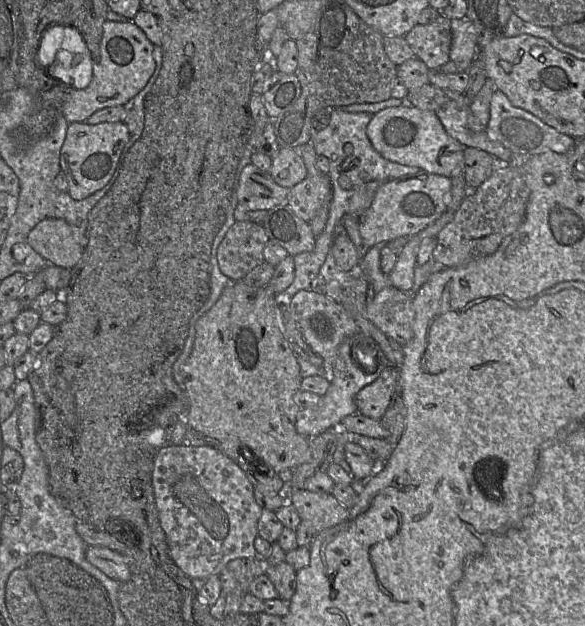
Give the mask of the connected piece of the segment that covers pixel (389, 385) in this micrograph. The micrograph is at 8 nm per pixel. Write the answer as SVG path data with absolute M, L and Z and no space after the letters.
M388 364L374 382L358 392L356 404L361 414L377 420L384 416L398 391L398 371Z

